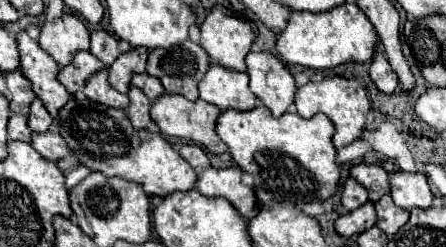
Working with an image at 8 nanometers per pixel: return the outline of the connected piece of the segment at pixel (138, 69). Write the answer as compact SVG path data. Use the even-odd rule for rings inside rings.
M136 47L128 53L122 53L116 59L116 63L110 65L108 83L120 93L128 93L132 75L146 71L146 59L148 59L148 49L144 49L144 47Z

